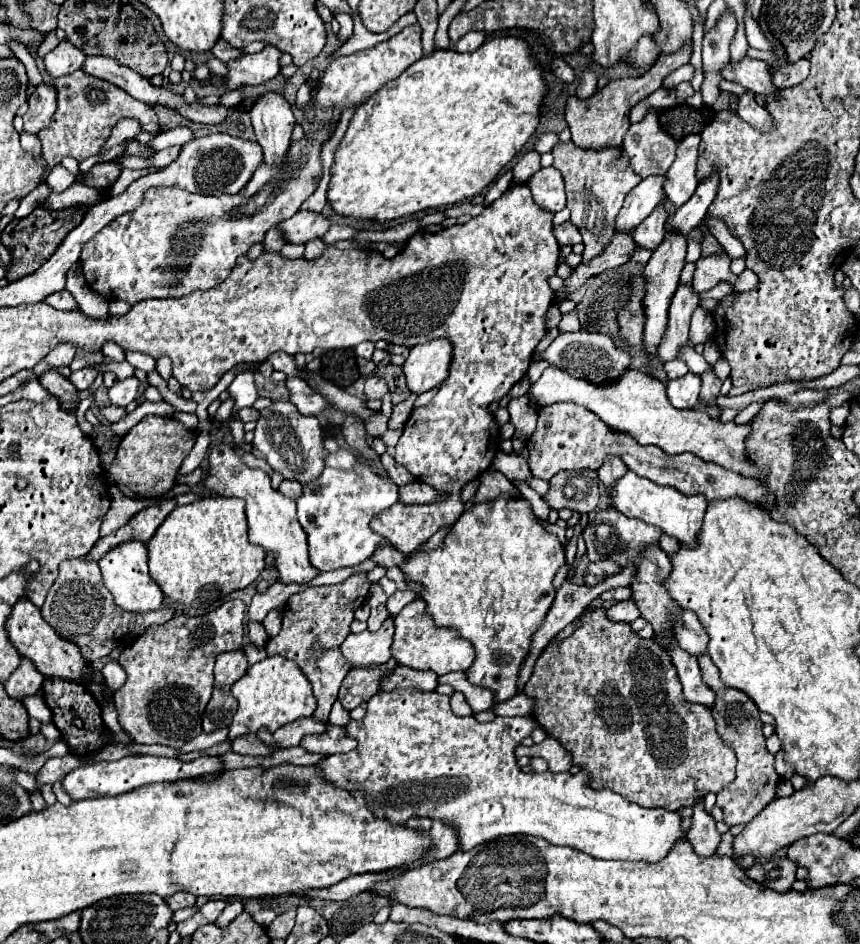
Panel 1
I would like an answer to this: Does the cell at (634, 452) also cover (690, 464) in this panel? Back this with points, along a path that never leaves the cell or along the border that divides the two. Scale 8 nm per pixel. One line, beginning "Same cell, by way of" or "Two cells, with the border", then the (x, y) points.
Same cell, by way of (662, 463)

